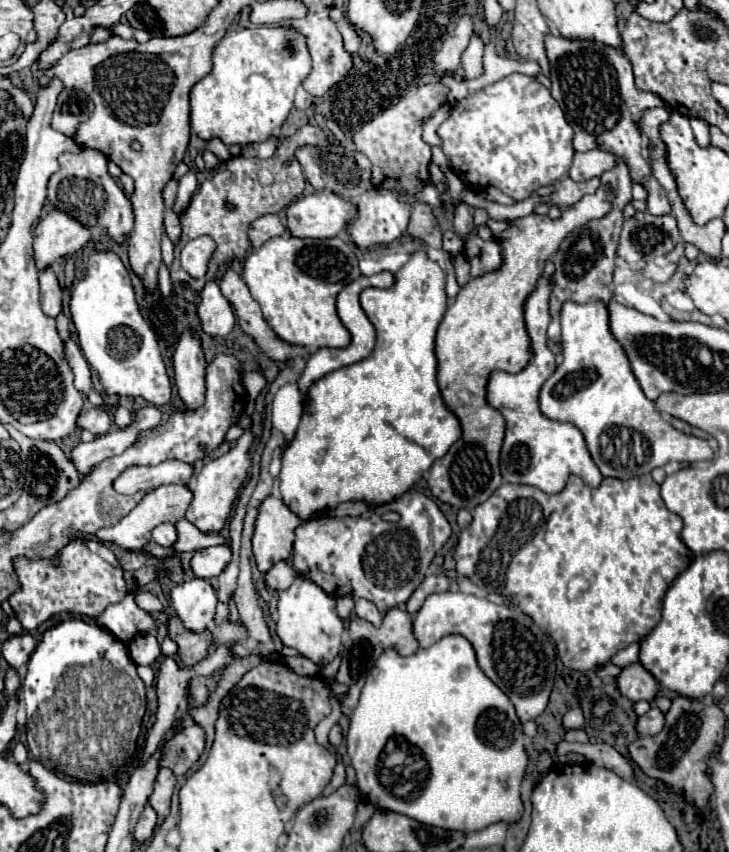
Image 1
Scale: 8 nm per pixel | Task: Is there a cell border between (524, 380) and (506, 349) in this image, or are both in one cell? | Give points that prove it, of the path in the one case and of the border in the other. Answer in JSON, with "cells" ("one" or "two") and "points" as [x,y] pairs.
{"cells":"two","points":[[490,376],[496,370],[512,374],[519,373],[519,371],[522,371],[529,365],[534,351],[532,350],[531,338],[527,331]]}

